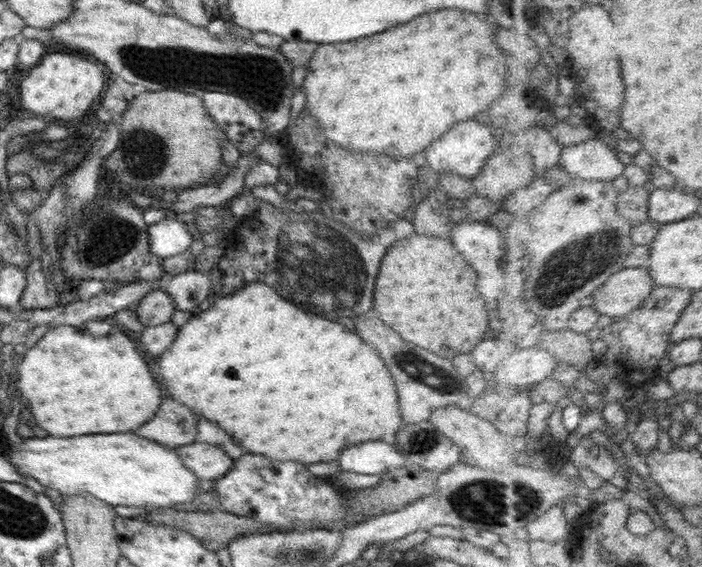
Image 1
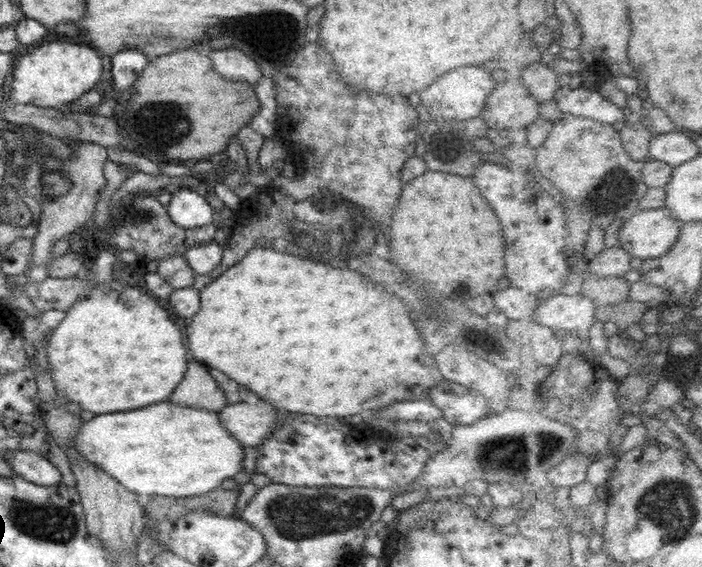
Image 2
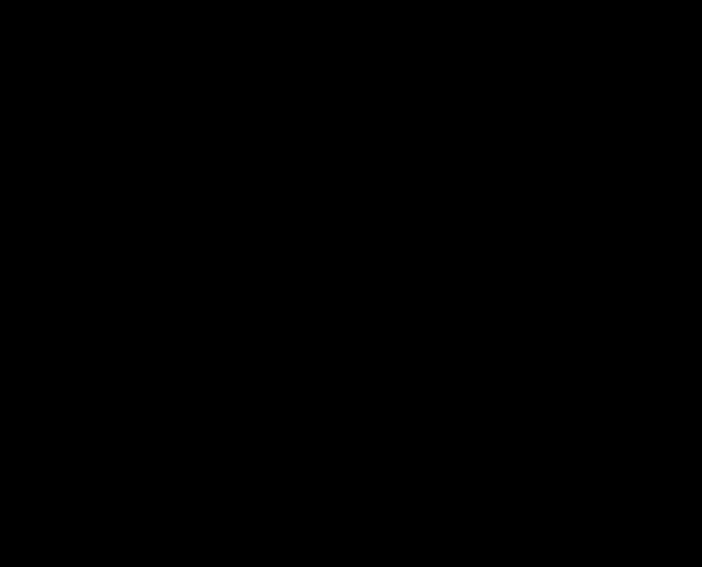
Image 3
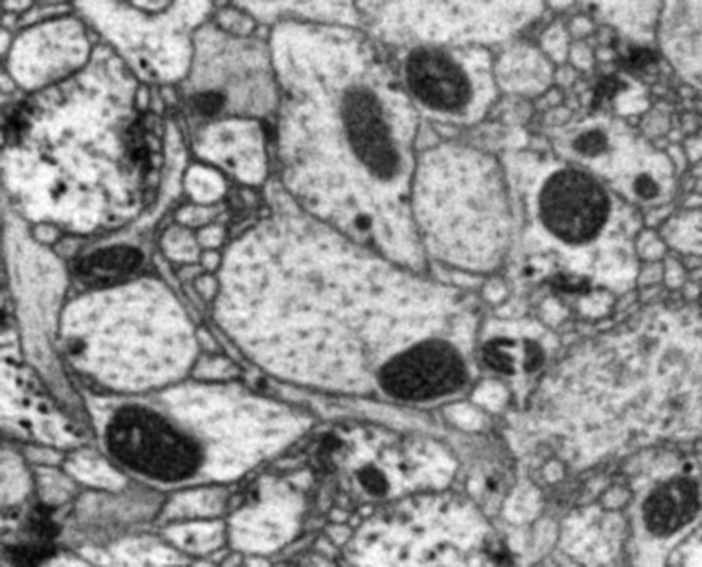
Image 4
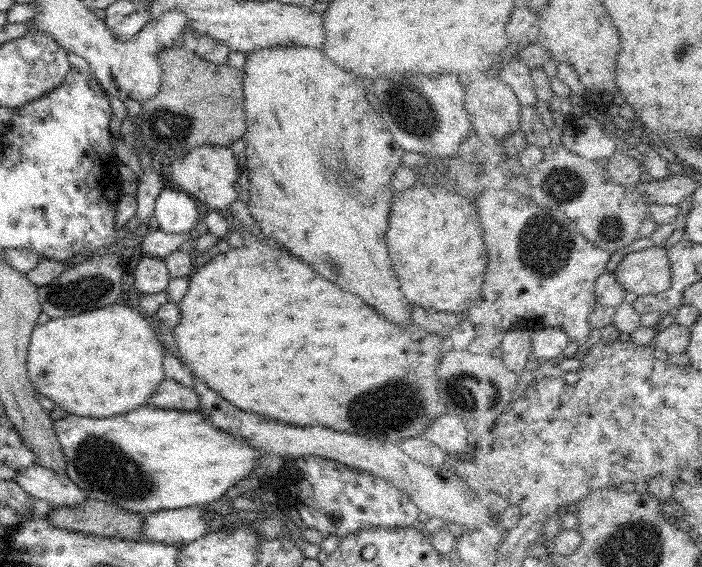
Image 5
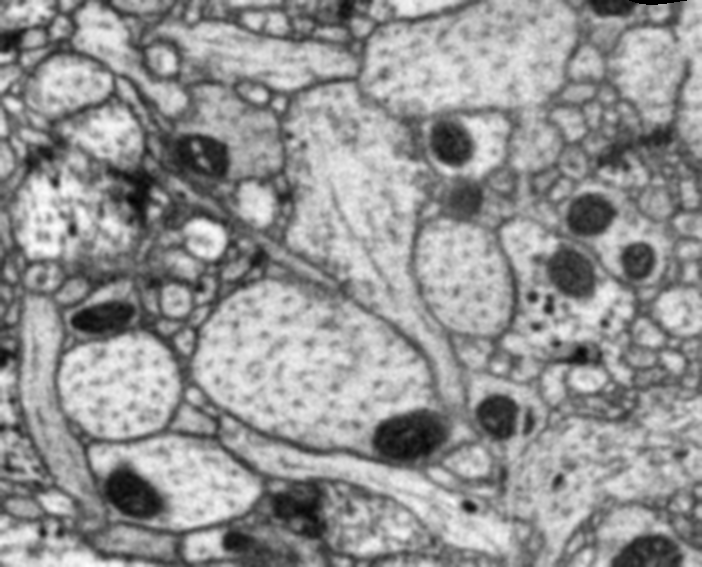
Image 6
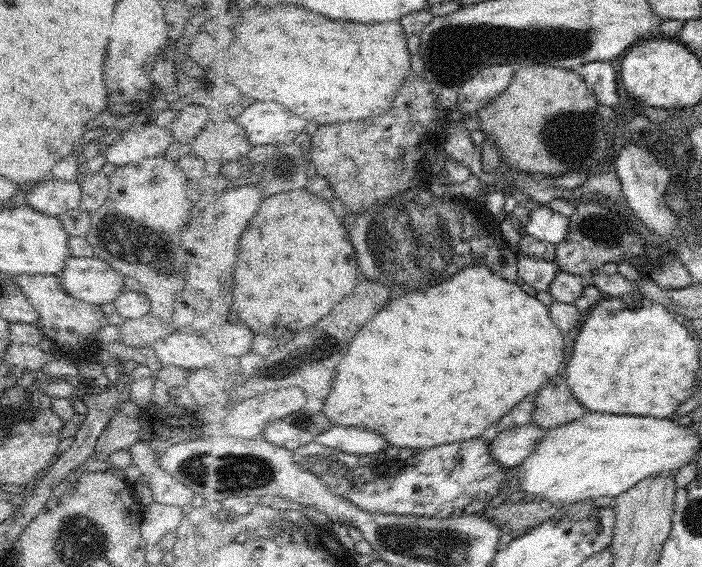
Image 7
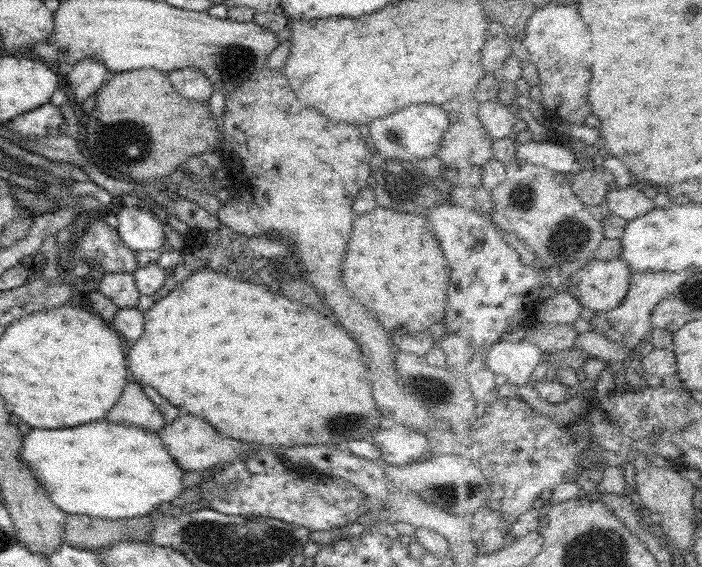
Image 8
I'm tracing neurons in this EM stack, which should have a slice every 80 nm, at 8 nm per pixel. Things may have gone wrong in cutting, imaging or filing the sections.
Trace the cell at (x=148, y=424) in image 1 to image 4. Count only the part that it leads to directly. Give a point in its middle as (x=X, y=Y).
(x=211, y=367)

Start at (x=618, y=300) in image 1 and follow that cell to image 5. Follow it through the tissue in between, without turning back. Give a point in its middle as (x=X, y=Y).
(x=646, y=272)

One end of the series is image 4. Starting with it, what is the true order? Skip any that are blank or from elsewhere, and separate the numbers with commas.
4, 5, 6, 8, 2, 7, 1

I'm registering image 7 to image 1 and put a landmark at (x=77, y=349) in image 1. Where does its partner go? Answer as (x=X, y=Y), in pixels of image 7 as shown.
(x=640, y=325)

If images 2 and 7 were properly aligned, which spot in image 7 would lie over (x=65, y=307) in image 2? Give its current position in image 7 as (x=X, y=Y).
(x=673, y=314)

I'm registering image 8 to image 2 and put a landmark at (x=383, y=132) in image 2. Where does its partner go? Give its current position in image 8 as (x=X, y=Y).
(x=333, y=166)

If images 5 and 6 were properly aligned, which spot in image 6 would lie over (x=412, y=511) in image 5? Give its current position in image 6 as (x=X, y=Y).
(x=440, y=541)

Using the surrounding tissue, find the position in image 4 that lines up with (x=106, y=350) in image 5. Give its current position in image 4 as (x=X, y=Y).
(x=137, y=324)

